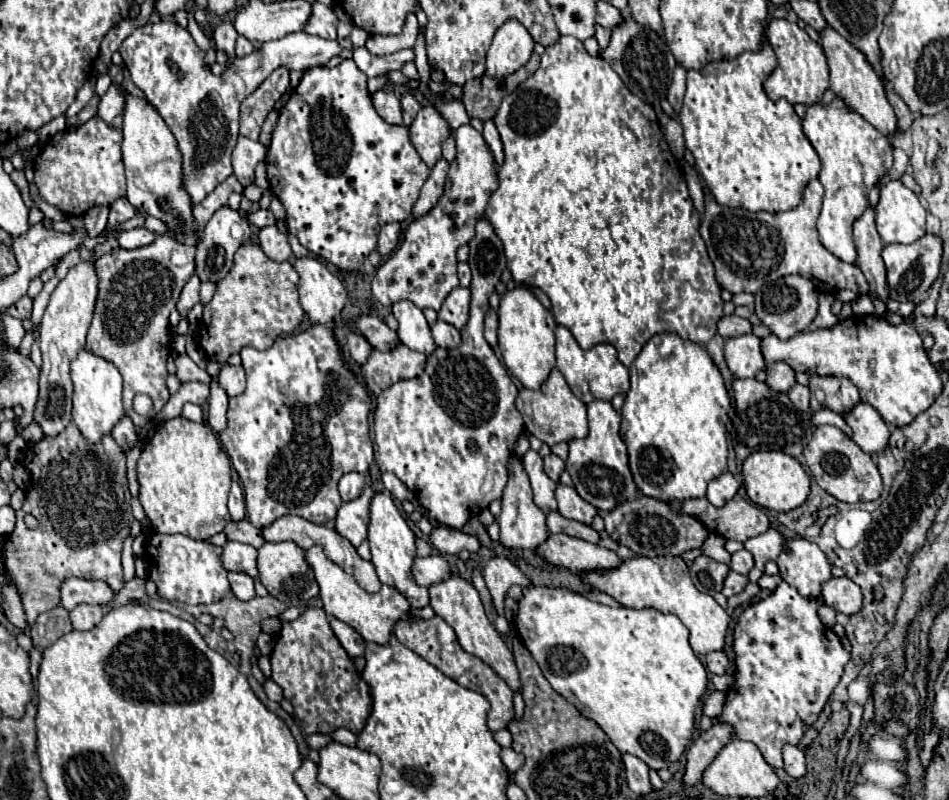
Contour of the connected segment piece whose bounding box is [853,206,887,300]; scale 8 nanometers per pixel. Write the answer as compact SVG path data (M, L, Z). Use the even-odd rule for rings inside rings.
M867 210L853 224L853 240L857 248L857 266L869 282L869 292L887 300L885 290L885 264L881 262L883 242L875 230L875 210Z

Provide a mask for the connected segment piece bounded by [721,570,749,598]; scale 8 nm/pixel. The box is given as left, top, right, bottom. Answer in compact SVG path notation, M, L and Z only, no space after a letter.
M729 570L729 574L725 576L725 582L723 582L723 594L729 598L729 596L735 596L735 594L739 594L745 586L747 586L747 576L743 576L743 574L737 574L737 572L733 572L733 570Z

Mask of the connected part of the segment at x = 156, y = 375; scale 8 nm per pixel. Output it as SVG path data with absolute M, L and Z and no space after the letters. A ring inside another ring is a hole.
M157 236L149 246L137 250L111 250L97 260L97 276L99 276L99 296L95 316L87 334L85 348L93 354L101 354L109 358L123 376L123 406L125 414L133 420L135 426L145 426L169 400L169 390L165 386L167 368L165 360L171 352L171 336L169 336L169 312L175 308L175 302L181 294L181 288L191 278L195 268L195 246L185 246L169 236ZM137 394L147 394L153 400L153 414L141 416L133 410L133 398Z

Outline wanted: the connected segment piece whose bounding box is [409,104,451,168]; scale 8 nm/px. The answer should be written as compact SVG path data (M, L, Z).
M431 104L423 106L409 126L411 144L429 168L433 166L433 162L437 162L437 158L441 158L441 142L447 138L449 132L449 124Z

